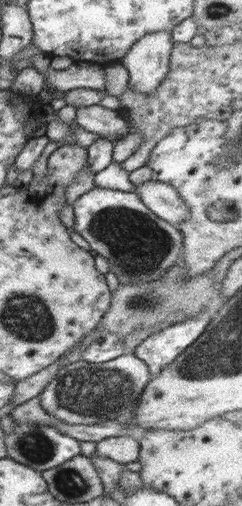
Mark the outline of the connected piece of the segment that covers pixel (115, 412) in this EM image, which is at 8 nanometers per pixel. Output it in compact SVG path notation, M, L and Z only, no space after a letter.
M134 353L100 364L80 360L58 371L38 398L48 414L66 424L98 424L132 415L142 391L154 377Z

